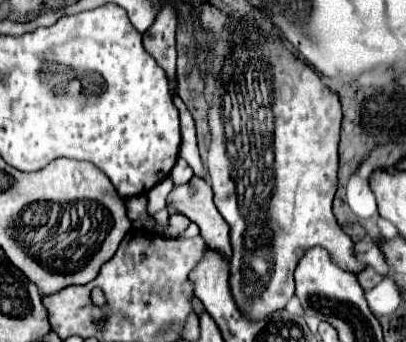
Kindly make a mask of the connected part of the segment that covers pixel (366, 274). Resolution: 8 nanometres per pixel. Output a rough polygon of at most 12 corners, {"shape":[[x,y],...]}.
{"shape":[[366,267],[358,273],[358,281],[362,289],[376,287],[382,277]]}

